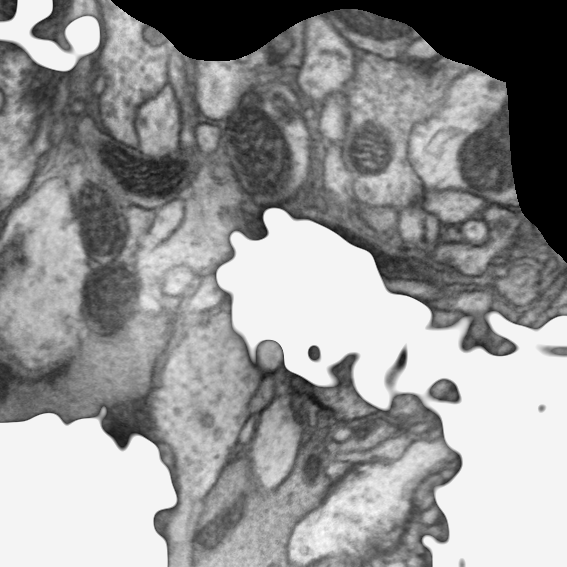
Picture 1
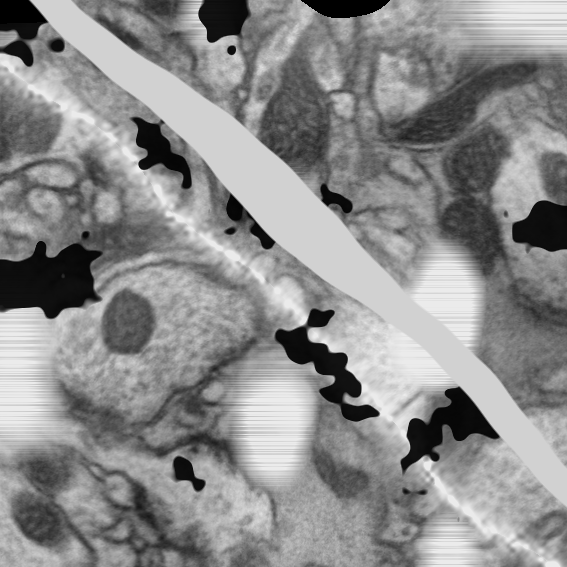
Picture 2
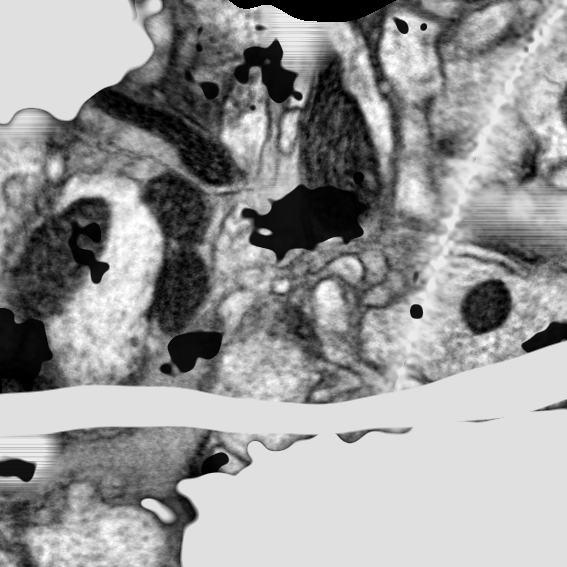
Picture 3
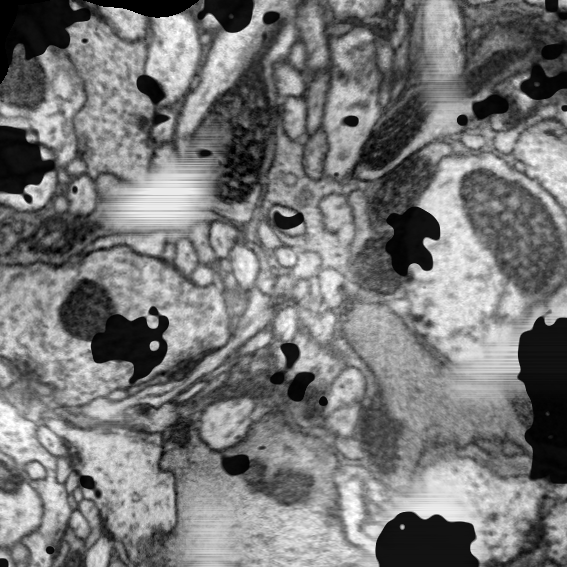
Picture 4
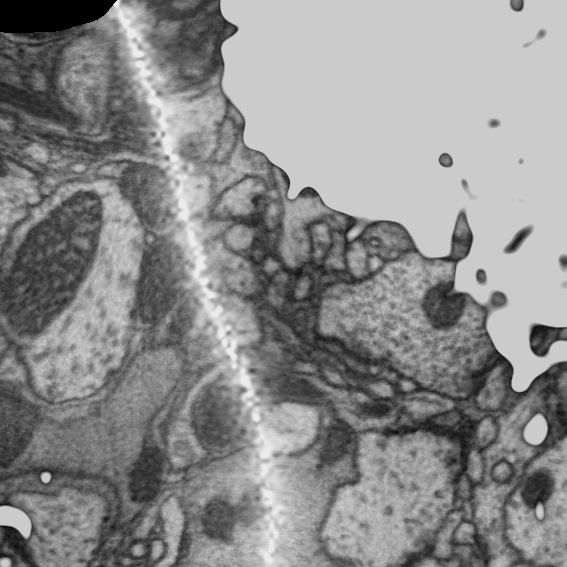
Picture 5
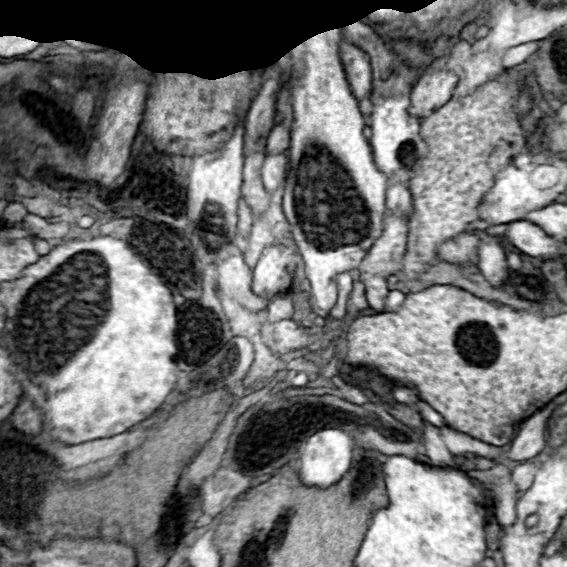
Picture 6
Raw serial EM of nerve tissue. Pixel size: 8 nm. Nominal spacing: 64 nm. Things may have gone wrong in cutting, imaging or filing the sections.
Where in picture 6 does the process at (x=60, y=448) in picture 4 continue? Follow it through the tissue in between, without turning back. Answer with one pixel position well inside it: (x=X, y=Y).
(x=523, y=476)

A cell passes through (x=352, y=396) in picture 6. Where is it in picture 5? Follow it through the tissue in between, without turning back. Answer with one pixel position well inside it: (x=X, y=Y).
(x=334, y=377)

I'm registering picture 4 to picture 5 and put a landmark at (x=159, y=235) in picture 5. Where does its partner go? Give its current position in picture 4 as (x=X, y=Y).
(x=385, y=234)

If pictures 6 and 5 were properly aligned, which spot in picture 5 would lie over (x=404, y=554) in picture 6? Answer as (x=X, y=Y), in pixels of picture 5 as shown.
(x=371, y=527)

